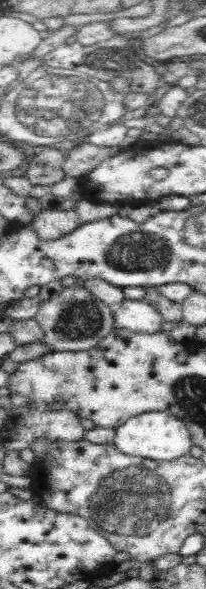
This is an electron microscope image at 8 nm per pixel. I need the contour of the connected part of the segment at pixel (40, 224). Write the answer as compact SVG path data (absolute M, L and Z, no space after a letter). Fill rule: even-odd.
M41 210L33 216L29 223L30 229L37 234L39 241L54 240L67 235L79 227L79 216L75 210Z

